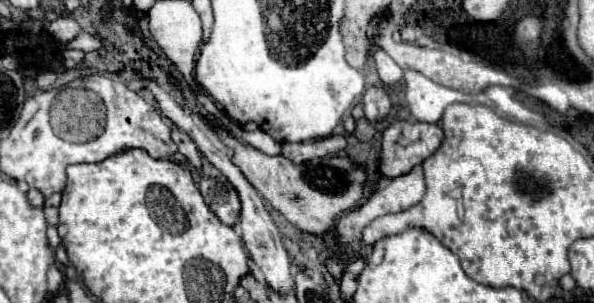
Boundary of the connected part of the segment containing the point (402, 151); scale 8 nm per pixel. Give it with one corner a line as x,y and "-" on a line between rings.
396,120
390,128
386,128
382,138
382,150
380,150
380,174
388,180
408,174
416,164
422,164
426,158
430,158
442,144
442,130
436,124
426,122
408,122
408,120

